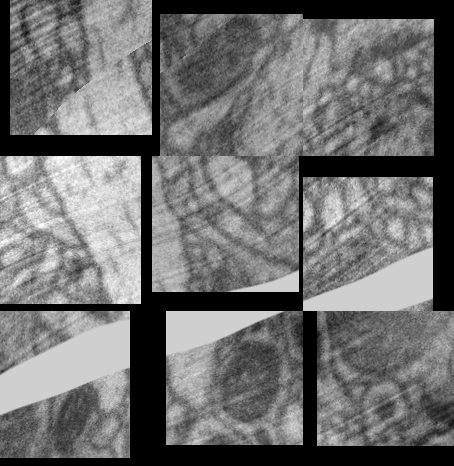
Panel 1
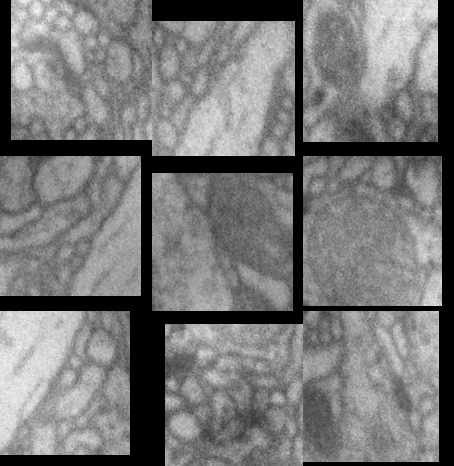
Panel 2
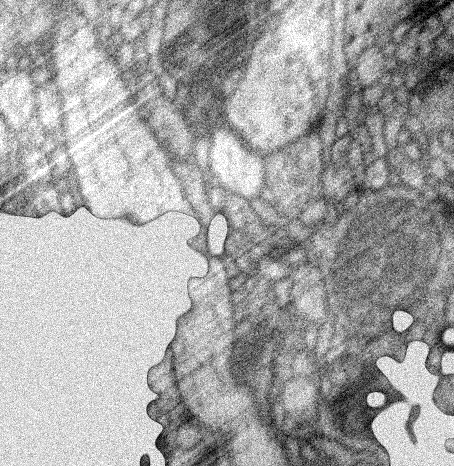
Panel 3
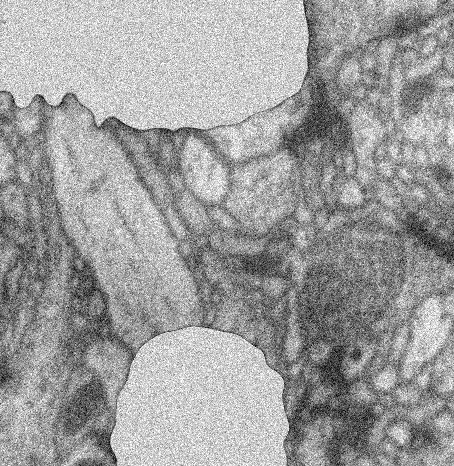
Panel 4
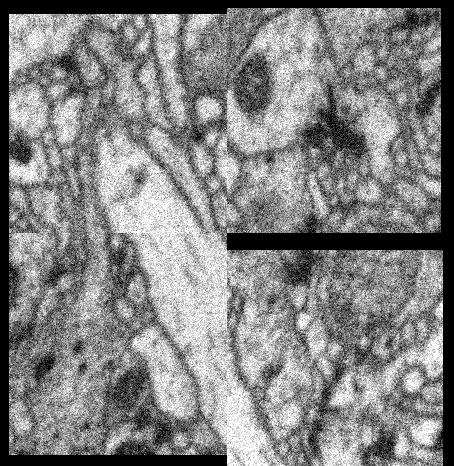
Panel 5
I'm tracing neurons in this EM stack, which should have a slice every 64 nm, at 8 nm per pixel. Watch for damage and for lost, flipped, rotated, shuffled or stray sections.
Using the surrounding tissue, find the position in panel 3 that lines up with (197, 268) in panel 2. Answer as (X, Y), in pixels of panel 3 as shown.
(267, 79)

